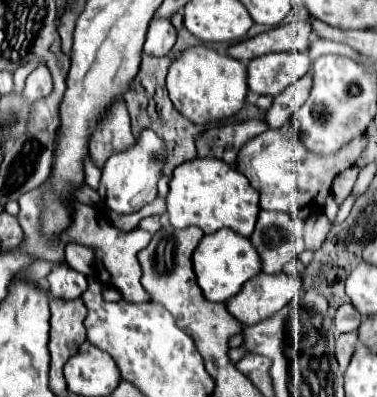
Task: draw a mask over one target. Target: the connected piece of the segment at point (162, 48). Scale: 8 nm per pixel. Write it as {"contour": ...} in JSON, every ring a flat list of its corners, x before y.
{"contour":[[154,18,146,34,144,52,148,56,166,56,174,44,176,44,176,28,172,26,172,22,166,18,160,20]]}

